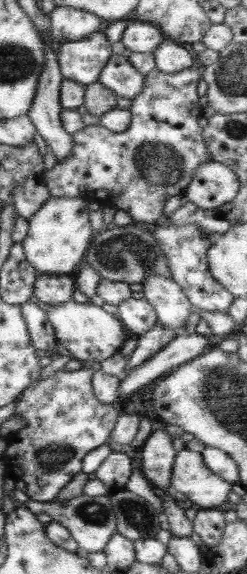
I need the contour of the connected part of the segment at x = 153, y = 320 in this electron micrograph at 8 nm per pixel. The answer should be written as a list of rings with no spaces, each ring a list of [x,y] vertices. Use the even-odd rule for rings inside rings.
[[[130,297],[118,304],[117,316],[129,335],[141,335],[159,322],[155,308],[146,299]]]

